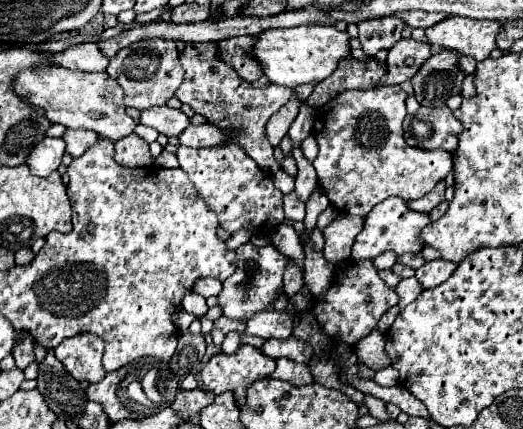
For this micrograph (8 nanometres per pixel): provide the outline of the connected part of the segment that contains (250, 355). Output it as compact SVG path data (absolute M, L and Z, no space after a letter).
M250 344L240 346L234 354L216 354L208 360L208 364L202 368L200 376L198 376L198 388L214 392L214 394L222 394L226 390L232 390L236 394L236 402L238 406L244 406L246 400L246 390L252 382L268 378L272 374L272 370L276 368L276 360L266 356L260 348L254 348Z

